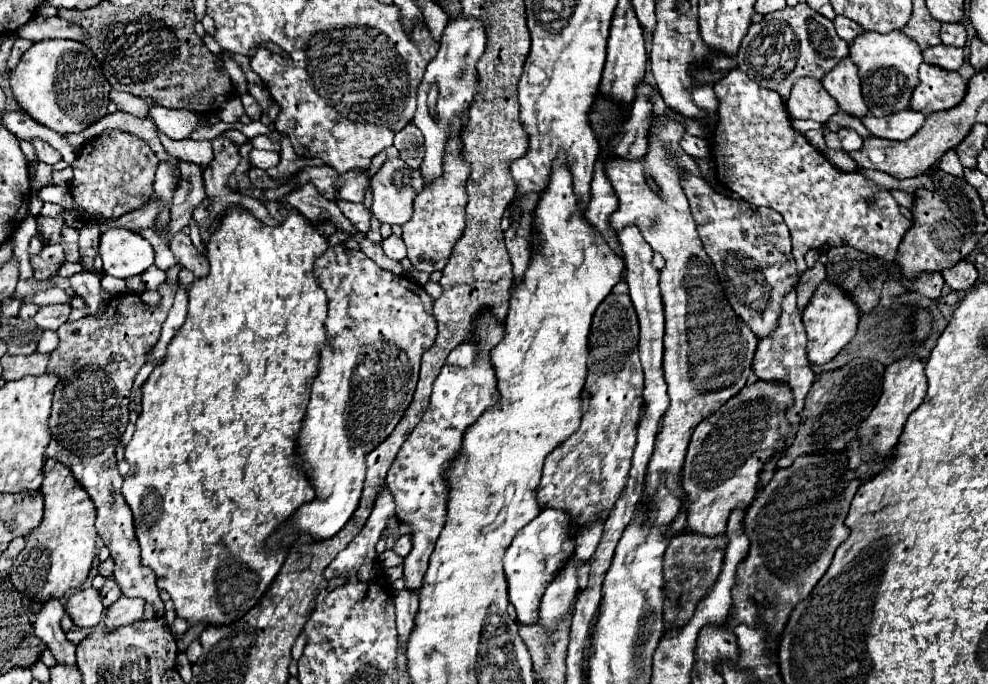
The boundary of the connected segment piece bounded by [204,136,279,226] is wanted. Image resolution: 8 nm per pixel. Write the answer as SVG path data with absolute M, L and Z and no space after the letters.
M214 138L212 140L214 146L214 160L210 166L204 168L204 188L206 188L206 196L210 198L210 220L214 218L214 214L222 212L226 206L240 206L248 212L252 212L252 216L256 216L264 224L269 226L277 226L279 223L275 221L270 212L266 210L266 206L250 196L242 196L238 192L232 192L226 186L228 176L234 172L234 168L240 162L240 154L238 154L238 146L230 140L230 138Z

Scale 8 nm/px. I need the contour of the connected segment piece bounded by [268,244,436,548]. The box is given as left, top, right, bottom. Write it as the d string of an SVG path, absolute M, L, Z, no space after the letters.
M342 244L328 248L314 262L314 276L328 296L328 316L324 320L326 344L320 348L318 374L312 382L308 412L298 436L298 458L302 458L302 466L316 488L316 500L298 508L288 524L274 532L274 538L268 540L268 548L278 548L282 536L294 530L298 530L298 534L310 534L316 540L330 538L350 520L364 488L366 454L386 440L404 416L418 382L420 358L436 338L436 320L432 314L434 298L410 278L378 268L360 250L350 250Z

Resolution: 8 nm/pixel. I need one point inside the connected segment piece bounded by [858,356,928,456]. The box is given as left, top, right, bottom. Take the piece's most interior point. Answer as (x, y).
(905, 384)

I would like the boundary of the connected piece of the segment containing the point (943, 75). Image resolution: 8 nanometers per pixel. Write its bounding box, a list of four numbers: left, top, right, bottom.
[910,64,968,114]

